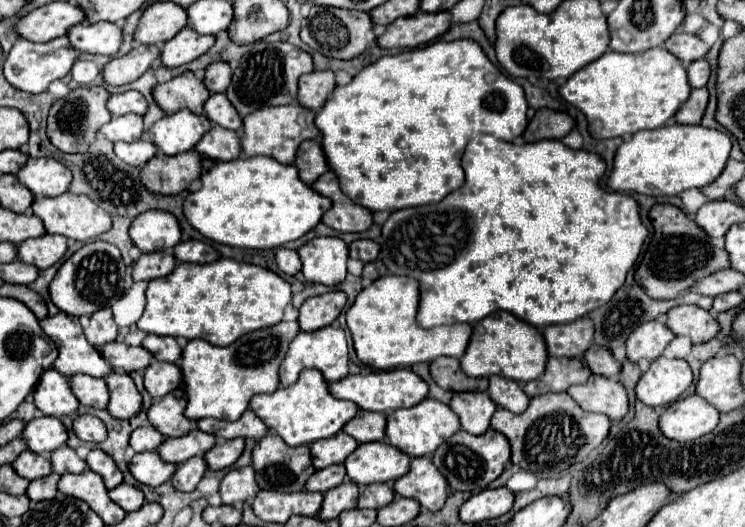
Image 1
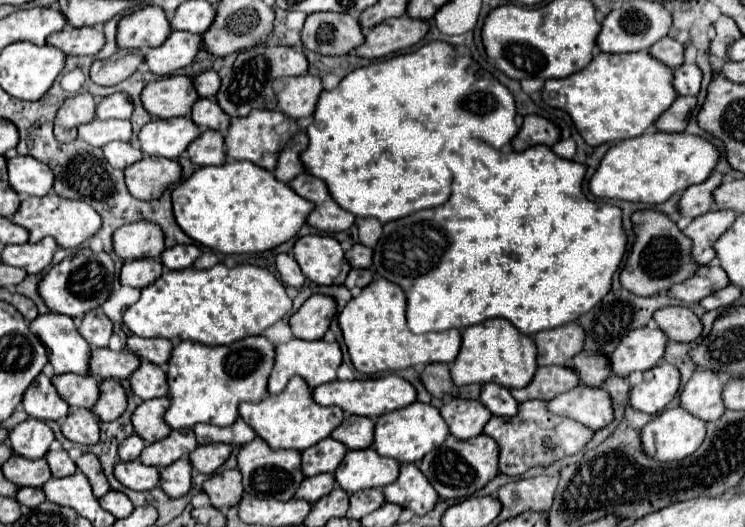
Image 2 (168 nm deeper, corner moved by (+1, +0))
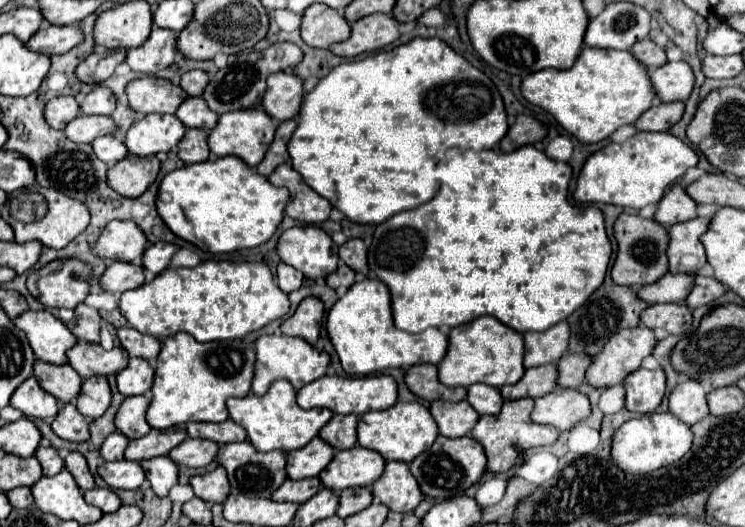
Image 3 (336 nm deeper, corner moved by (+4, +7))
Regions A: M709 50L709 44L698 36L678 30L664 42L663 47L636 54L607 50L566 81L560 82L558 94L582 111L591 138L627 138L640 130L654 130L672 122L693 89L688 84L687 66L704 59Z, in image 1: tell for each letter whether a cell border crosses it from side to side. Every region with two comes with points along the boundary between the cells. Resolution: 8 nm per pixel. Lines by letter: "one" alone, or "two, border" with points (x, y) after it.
A: two, border (662, 47), (665, 47), (686, 67)

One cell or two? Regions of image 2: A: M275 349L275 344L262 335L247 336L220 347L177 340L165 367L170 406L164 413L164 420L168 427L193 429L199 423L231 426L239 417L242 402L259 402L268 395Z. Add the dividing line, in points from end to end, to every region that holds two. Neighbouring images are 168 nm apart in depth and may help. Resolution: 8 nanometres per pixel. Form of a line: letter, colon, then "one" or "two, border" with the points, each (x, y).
A: one

